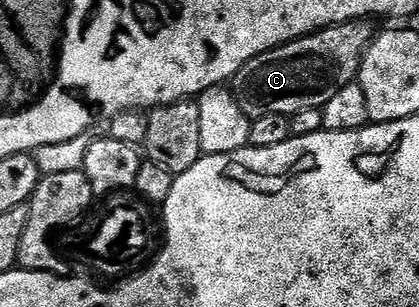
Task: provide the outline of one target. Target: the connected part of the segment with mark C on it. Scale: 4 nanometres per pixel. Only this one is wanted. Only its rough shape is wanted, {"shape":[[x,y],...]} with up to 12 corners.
{"shape":[[343,22],[252,57],[230,89],[247,118],[323,108],[374,37]]}

